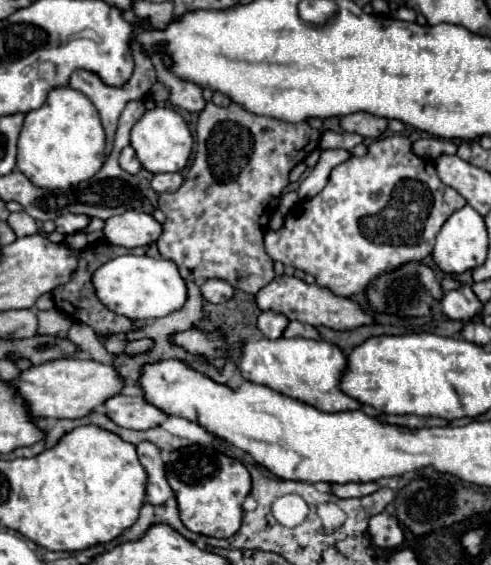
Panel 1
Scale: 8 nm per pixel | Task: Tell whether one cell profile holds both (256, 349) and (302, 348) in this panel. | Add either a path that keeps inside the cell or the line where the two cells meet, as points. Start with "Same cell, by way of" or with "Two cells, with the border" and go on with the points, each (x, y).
Same cell, by way of (279, 348)

